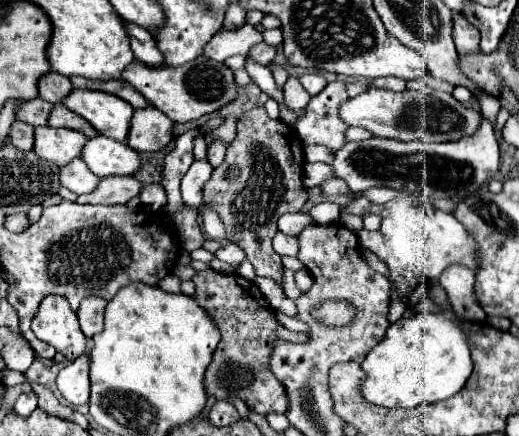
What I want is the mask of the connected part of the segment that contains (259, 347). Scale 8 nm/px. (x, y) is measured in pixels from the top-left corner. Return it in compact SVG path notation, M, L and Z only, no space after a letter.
M206 270L196 272L192 282L196 284L196 302L204 310L208 310L210 318L222 334L222 340L206 370L206 392L216 396L218 400L226 400L230 394L238 394L248 408L256 410L262 416L272 412L286 414L288 394L268 366L268 358L272 356L272 342L276 342L276 338L284 342L308 342L308 334L282 328L274 316L274 310L260 294L258 286L238 274L220 274L216 270Z

